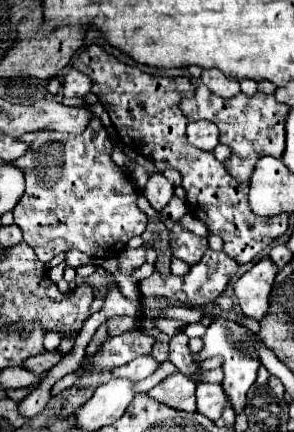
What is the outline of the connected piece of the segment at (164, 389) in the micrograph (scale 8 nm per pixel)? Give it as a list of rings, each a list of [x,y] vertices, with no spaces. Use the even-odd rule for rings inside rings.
[[[176,372],[176,374],[168,376],[166,380],[162,380],[158,386],[154,386],[148,392],[148,396],[160,404],[170,406],[170,408],[196,412],[194,390],[196,390],[196,384],[188,376]]]

